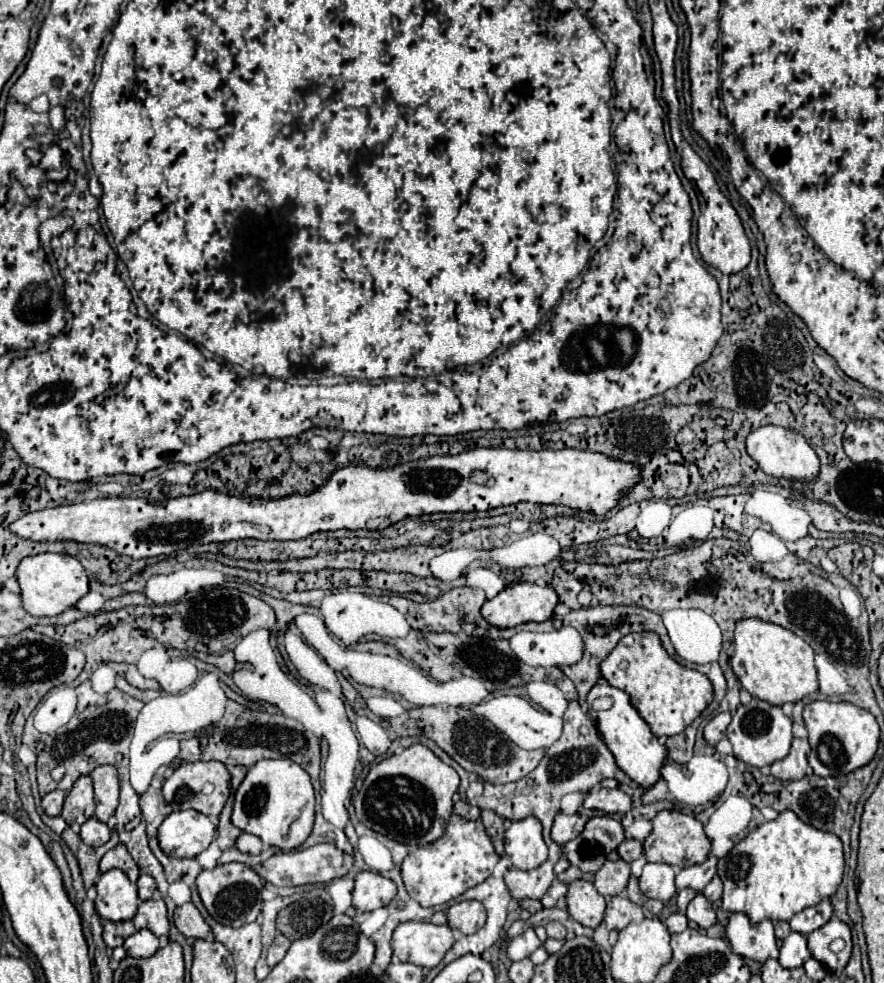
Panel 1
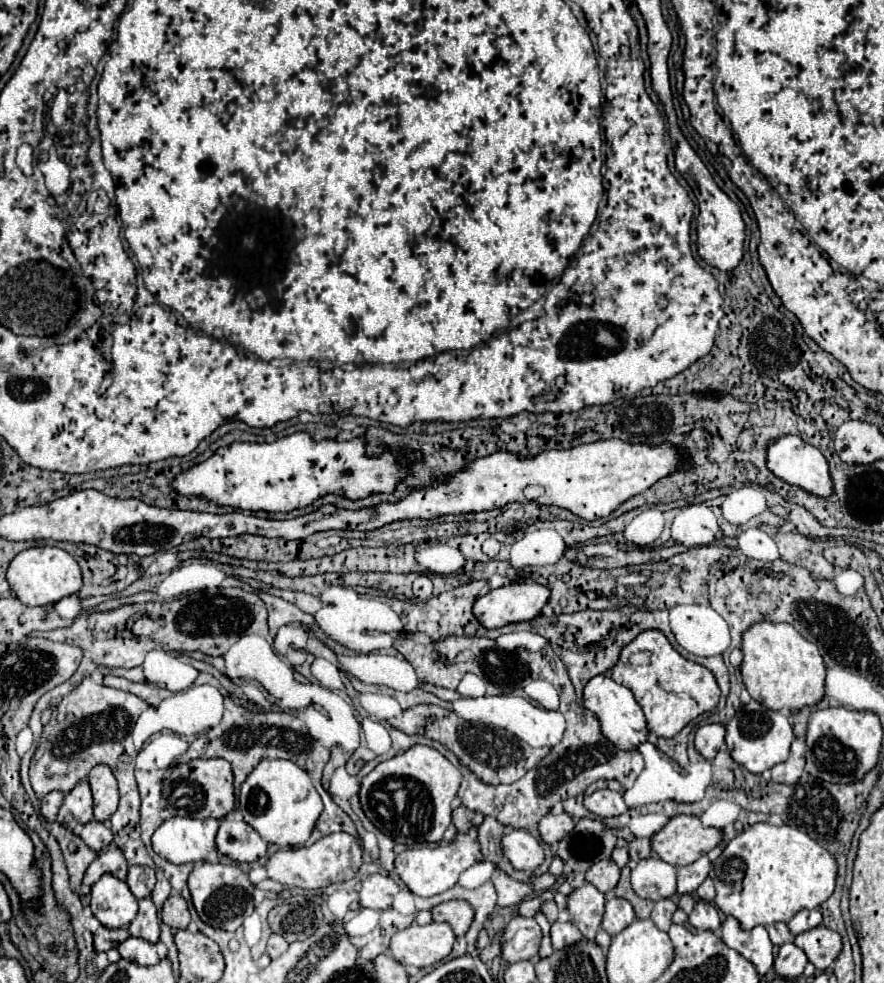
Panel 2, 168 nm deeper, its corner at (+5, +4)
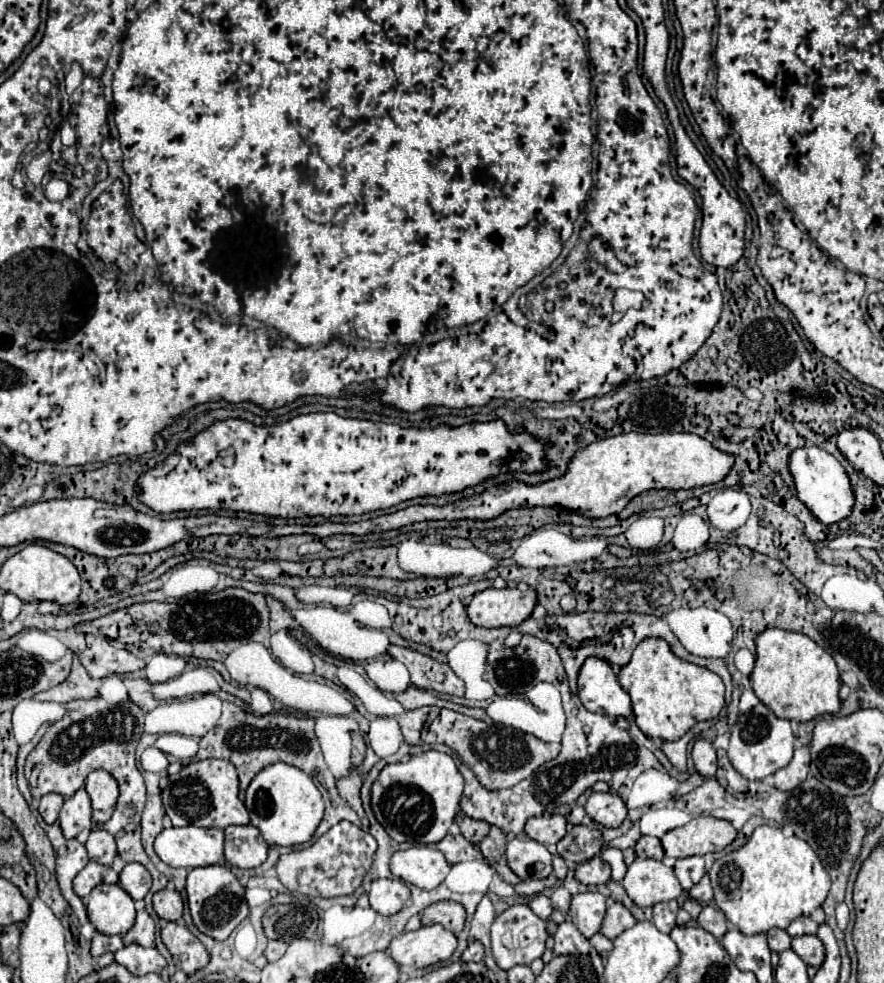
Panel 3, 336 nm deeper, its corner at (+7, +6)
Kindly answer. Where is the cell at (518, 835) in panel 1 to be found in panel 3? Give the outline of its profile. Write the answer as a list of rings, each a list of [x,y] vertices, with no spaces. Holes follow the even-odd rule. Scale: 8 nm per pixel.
[[[515,838],[507,844],[507,860],[509,868],[521,878],[521,880],[535,880],[535,878],[547,878],[553,872],[549,850],[535,842],[535,840],[521,840]]]

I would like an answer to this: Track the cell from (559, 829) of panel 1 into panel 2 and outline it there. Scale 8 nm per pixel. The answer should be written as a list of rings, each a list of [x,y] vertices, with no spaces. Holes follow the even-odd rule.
[[[549,812],[549,814],[543,816],[541,822],[539,822],[539,834],[541,834],[543,842],[547,842],[547,844],[559,842],[559,840],[565,838],[573,828],[575,828],[575,822],[573,822],[573,818],[571,818],[567,812],[563,812],[563,814],[553,814],[553,812]]]

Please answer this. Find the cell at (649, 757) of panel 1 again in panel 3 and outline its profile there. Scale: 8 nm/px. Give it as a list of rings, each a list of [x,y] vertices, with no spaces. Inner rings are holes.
[[[589,656],[581,670],[579,670],[579,698],[583,702],[583,706],[591,712],[603,712],[605,716],[609,716],[611,720],[615,720],[617,716],[623,716],[627,718],[629,712],[631,712],[631,700],[629,700],[629,694],[619,686],[617,682],[617,676],[613,674],[611,670],[611,664],[603,658],[595,658],[595,656]]]

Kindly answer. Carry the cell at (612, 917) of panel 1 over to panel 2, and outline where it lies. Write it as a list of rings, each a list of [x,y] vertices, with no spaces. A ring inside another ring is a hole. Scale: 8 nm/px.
[[[609,898],[605,904],[605,914],[601,928],[609,932],[611,936],[619,934],[623,928],[627,928],[635,920],[635,910],[625,898]]]

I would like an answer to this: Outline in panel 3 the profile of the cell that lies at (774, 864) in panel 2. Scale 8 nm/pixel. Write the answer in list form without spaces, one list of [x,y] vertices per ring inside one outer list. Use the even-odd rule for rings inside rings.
[[[759,826],[743,848],[715,860],[709,876],[711,876],[711,886],[715,890],[715,904],[719,906],[719,910],[723,910],[727,920],[747,936],[761,932],[765,934],[771,928],[785,930],[795,918],[811,916],[813,910],[817,910],[825,902],[827,892],[831,888],[829,874],[825,872],[813,848],[805,840],[797,836],[785,836],[779,828],[771,828],[771,826]]]

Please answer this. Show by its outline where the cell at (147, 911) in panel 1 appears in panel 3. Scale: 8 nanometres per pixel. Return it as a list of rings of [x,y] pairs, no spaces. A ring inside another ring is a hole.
[[[139,910],[137,920],[135,920],[133,928],[123,936],[123,942],[125,942],[125,946],[139,944],[139,946],[147,948],[147,946],[153,946],[153,938],[155,938],[155,922],[145,910]]]

